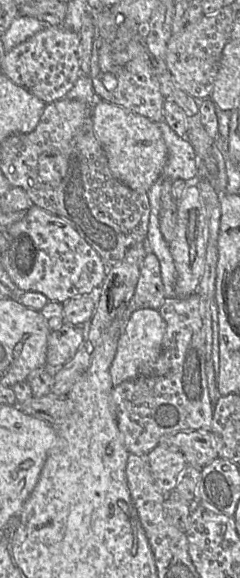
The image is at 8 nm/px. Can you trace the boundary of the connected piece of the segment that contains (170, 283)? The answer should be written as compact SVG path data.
M162 173L147 191L150 202L148 232L145 242L148 250L153 252L161 267L161 277L167 297L175 296L176 268L169 243L164 239L159 224L161 210Z

